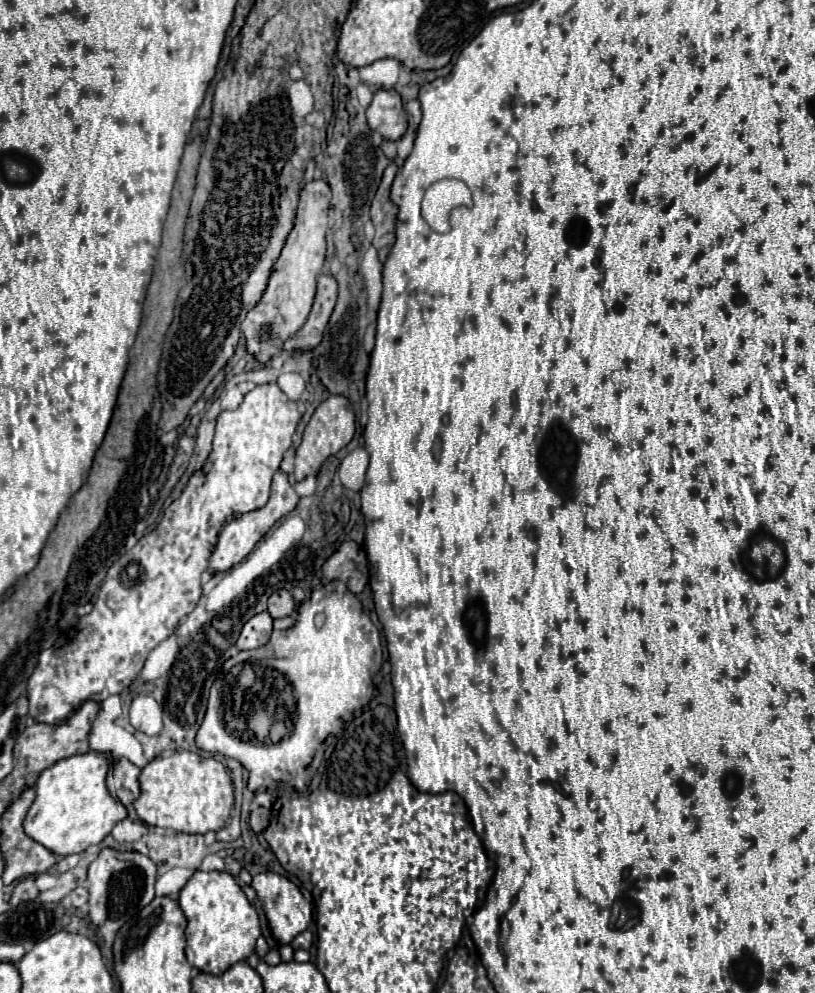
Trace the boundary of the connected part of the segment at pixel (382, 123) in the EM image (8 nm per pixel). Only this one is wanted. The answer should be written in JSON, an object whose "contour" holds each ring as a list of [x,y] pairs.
{"contour":[[[377,90],[367,108],[367,124],[385,140],[399,140],[407,130],[401,96],[395,90]]]}

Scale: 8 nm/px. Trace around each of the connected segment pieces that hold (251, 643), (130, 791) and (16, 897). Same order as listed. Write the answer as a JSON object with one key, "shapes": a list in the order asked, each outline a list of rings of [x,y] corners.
{"shapes":[[[[267,612],[255,614],[241,630],[241,636],[237,640],[239,650],[251,650],[267,644],[273,632],[273,618]]],[[[119,758],[113,762],[111,772],[107,776],[107,784],[111,784],[111,792],[127,806],[129,810],[129,818],[135,822],[141,822],[135,814],[133,802],[139,798],[141,790],[139,790],[139,768],[133,766],[129,760]]],[[[21,880],[21,882],[15,886],[9,904],[11,904],[11,906],[17,906],[17,904],[21,904],[21,902],[35,900],[37,894],[39,894],[39,890],[37,890],[37,886],[35,886],[35,880]]]]}

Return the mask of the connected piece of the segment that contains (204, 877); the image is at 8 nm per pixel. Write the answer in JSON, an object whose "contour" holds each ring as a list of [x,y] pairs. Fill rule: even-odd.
{"contour":[[[197,870],[179,894],[179,906],[187,916],[187,960],[201,972],[223,974],[231,964],[247,960],[255,950],[255,940],[261,936],[259,916],[249,904],[241,886],[229,872]]]}

